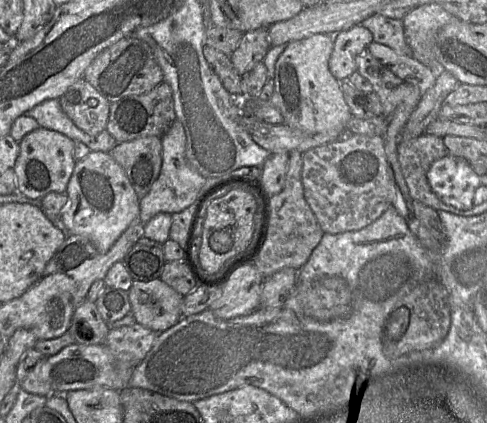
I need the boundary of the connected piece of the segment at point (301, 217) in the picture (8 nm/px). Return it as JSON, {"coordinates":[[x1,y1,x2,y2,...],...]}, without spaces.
{"coordinates":[[292,151,288,154,288,159,289,165,284,187,280,193,270,196,270,219,267,237,255,259,256,267,264,279,284,268,298,271,307,262,324,234,304,197,302,153]]}

